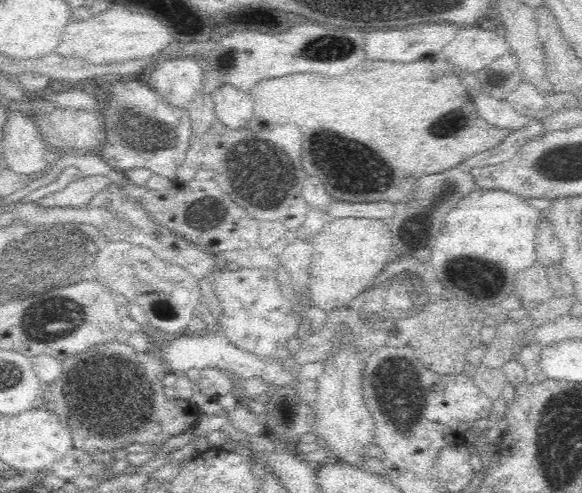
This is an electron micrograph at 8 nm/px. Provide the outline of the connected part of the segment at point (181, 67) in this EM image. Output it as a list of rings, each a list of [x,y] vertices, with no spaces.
[[[164,60],[149,70],[146,82],[172,106],[190,104],[202,88],[202,70],[196,60]]]

